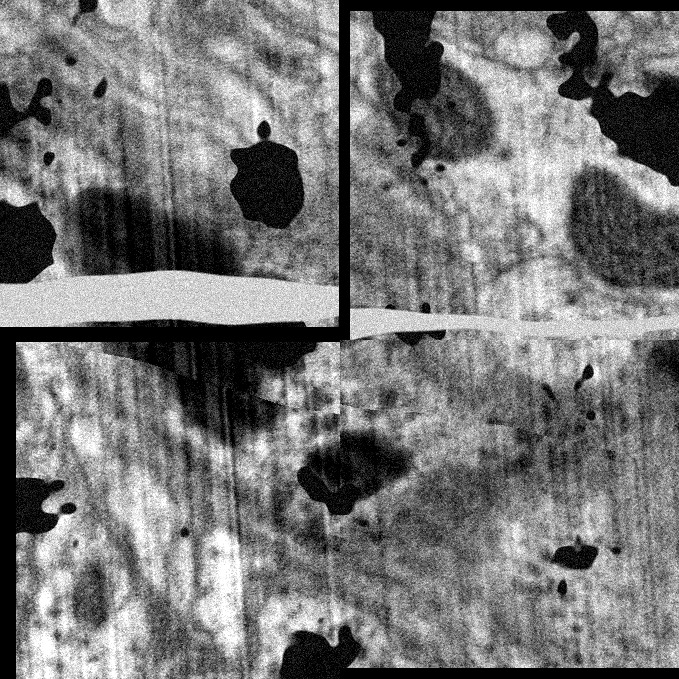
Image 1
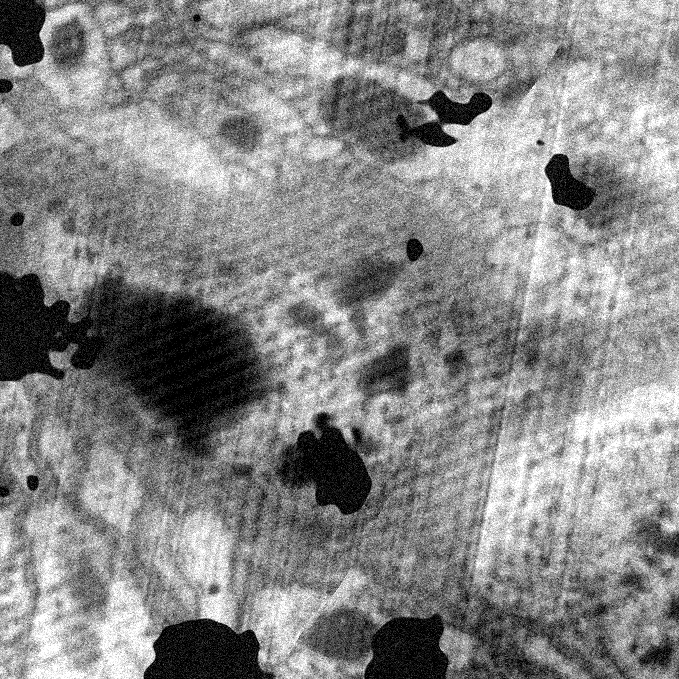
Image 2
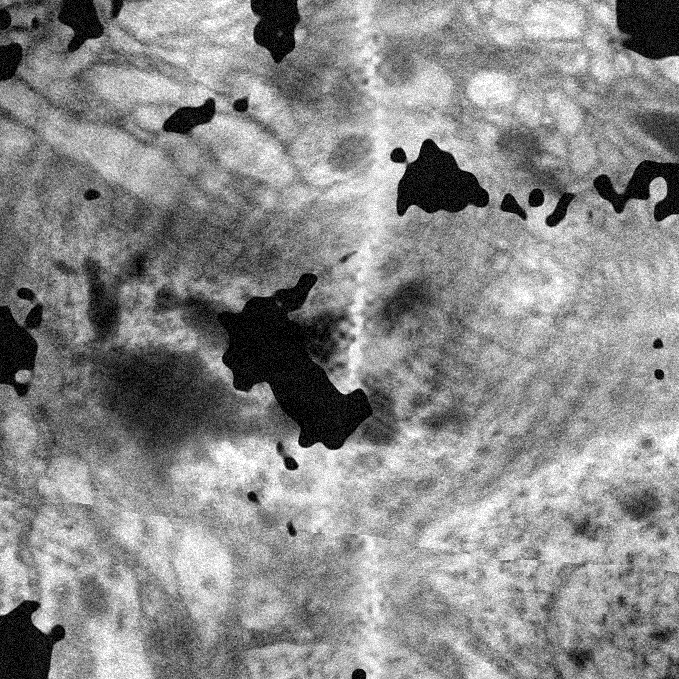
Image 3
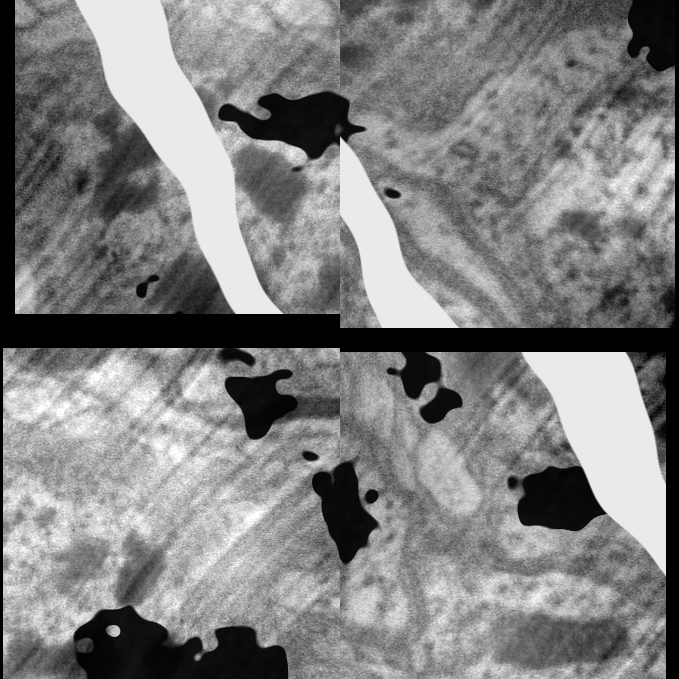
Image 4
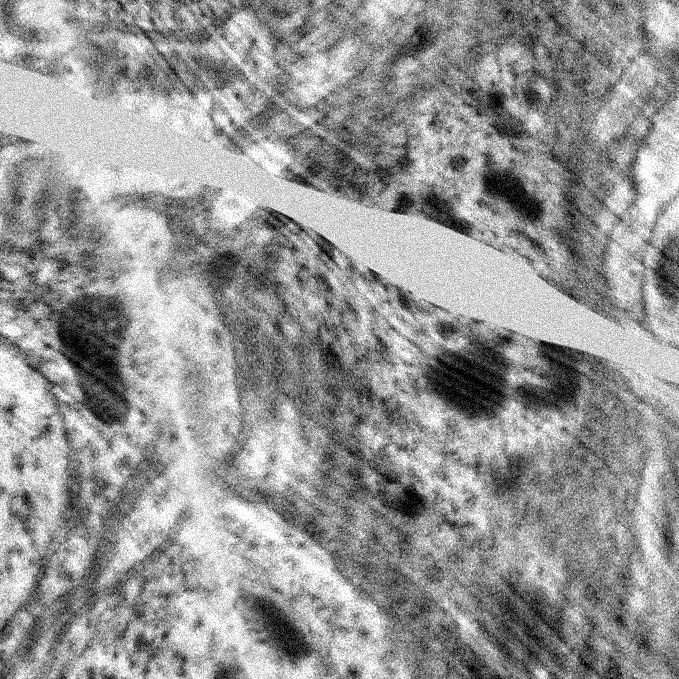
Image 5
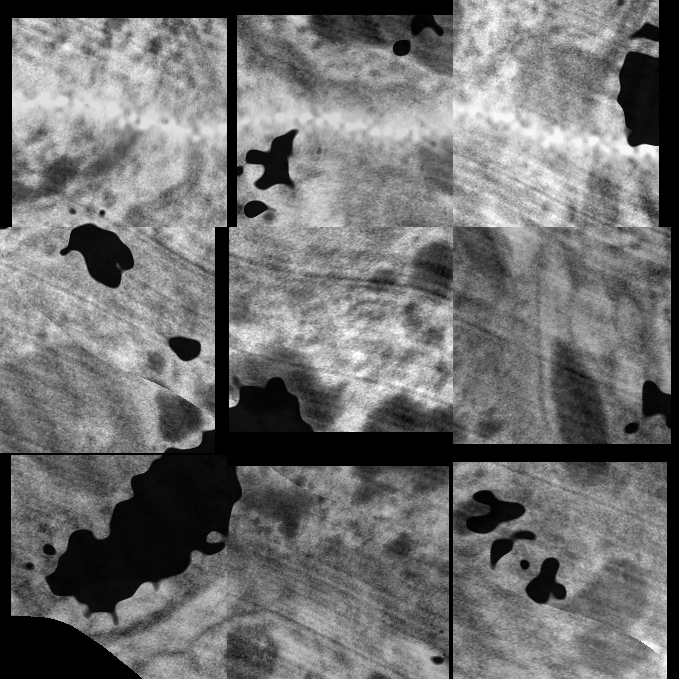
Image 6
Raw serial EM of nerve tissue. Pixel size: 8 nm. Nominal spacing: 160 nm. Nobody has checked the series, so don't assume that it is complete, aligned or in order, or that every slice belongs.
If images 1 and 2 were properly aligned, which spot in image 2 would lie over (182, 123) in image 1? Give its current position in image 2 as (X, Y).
(162, 209)

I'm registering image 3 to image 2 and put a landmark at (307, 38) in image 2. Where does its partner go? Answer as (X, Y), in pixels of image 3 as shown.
(325, 96)

